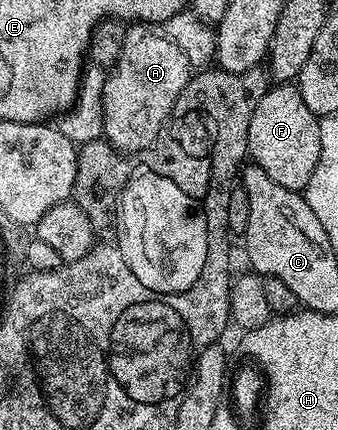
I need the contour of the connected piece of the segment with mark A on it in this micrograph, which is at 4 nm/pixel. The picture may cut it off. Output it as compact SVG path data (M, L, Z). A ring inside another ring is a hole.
M142 23L129 26L114 67L106 73L102 89L102 137L119 154L137 155L154 142L174 112L180 91L189 83L192 66L184 51L162 31Z

